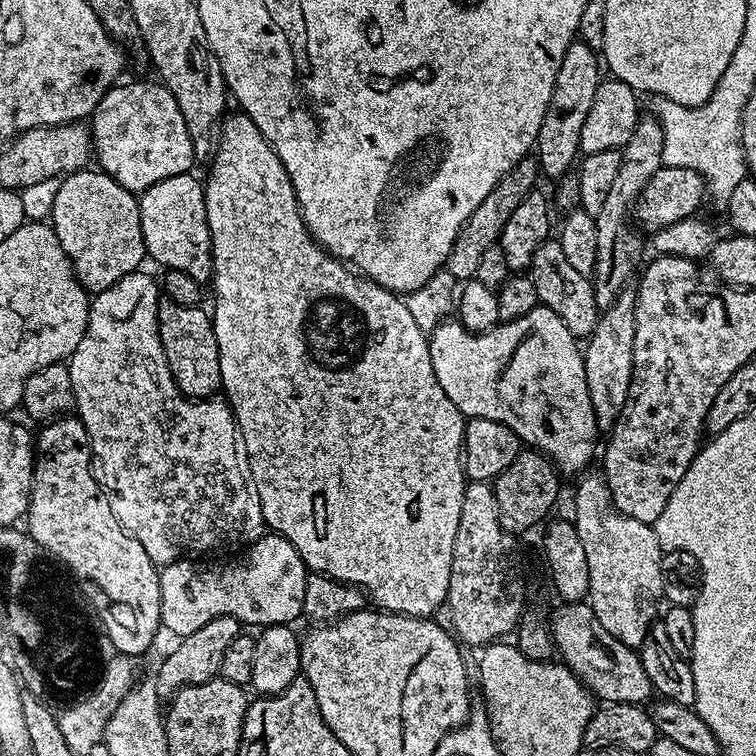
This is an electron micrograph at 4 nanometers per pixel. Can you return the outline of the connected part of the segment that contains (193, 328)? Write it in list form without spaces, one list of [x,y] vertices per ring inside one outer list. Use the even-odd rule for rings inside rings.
[[[164,298],[156,305],[158,330],[170,374],[181,392],[189,398],[212,398],[221,391],[218,342],[211,315],[200,306],[182,306]]]

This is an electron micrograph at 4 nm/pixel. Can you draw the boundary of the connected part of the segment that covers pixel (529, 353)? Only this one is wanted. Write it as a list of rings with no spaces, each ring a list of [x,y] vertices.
[[[538,306],[517,320],[506,320],[488,332],[467,332],[458,322],[443,322],[430,333],[428,349],[438,386],[465,417],[486,417],[514,430],[525,445],[544,453],[561,473],[580,474],[592,460],[596,448],[596,411],[586,386],[584,354],[577,337],[566,330],[554,310]]]

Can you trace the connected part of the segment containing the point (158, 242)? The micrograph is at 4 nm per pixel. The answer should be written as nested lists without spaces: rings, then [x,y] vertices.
[[[183,172],[167,176],[145,192],[139,193],[140,229],[144,239],[144,251],[165,269],[173,268],[190,274],[201,282],[212,279],[212,235],[206,218],[204,186],[192,174]]]

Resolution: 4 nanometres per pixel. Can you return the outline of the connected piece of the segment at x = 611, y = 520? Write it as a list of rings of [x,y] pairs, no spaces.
[[[603,475],[579,477],[580,485],[576,488],[576,516],[574,523],[578,530],[578,538],[582,538],[586,550],[586,566],[588,567],[588,594],[594,614],[618,642],[627,648],[640,650],[648,636],[649,628],[657,619],[656,603],[661,603],[664,595],[664,575],[662,574],[662,545],[656,536],[653,525],[643,524],[629,516],[621,516],[619,512],[609,507],[610,497],[608,486]]]

